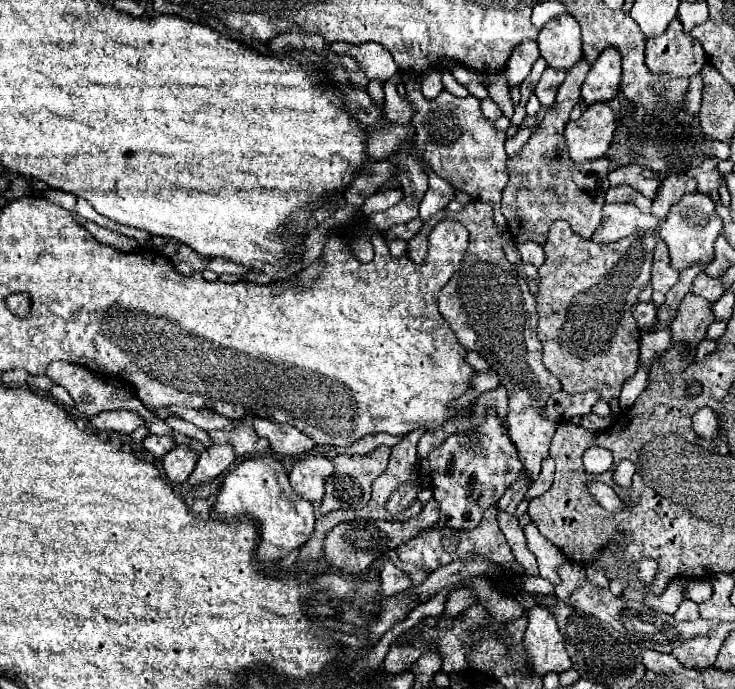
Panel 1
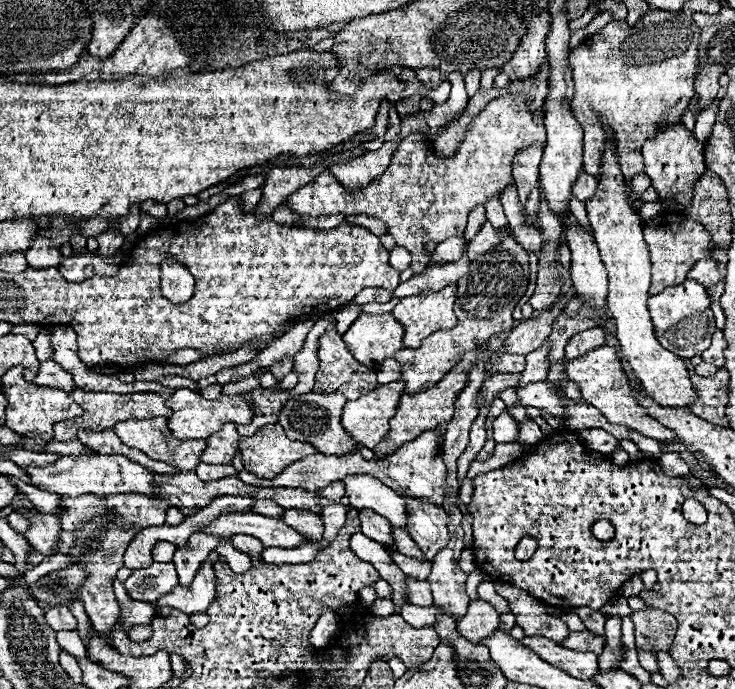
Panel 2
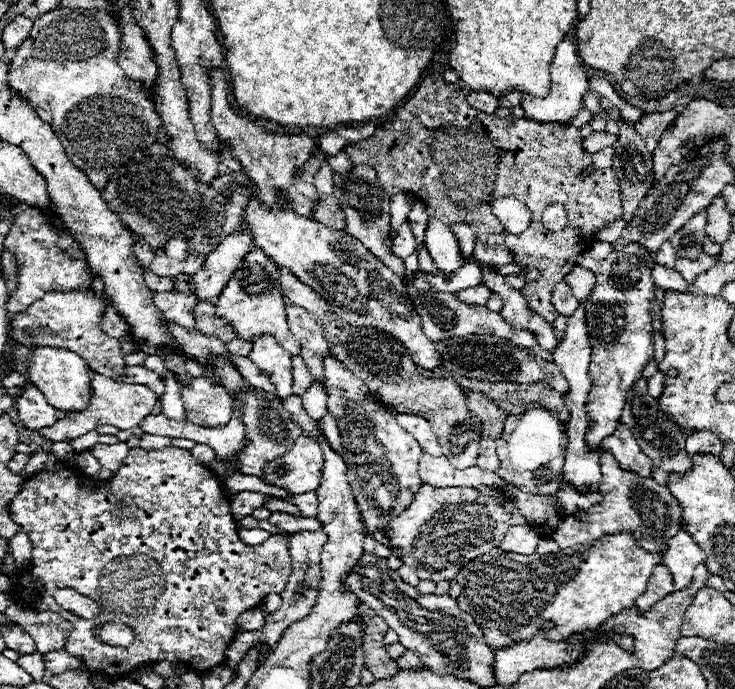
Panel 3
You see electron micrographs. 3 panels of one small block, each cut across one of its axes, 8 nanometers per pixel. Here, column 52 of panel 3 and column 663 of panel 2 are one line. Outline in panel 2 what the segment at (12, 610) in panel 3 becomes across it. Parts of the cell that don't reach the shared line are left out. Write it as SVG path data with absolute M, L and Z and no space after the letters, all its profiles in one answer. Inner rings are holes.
M636 610L630 614L634 622L636 650L666 652L674 640L678 622L672 614L662 610Z

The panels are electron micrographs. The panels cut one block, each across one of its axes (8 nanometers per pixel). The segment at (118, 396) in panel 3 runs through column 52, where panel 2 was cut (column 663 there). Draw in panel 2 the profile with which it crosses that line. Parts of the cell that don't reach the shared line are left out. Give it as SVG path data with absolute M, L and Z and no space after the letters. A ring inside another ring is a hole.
M600 346L592 352L588 352L582 358L574 358L566 364L566 374L572 382L576 382L580 386L582 398L596 406L610 422L614 424L626 424L628 428L640 432L642 436L654 438L658 442L668 442L668 440L676 440L676 434L666 428L664 424L660 424L656 418L648 416L648 412L644 412L644 408L638 404L636 396L634 396L634 388L632 388L632 380L628 378L624 366L622 366L622 358L618 354L618 346Z

